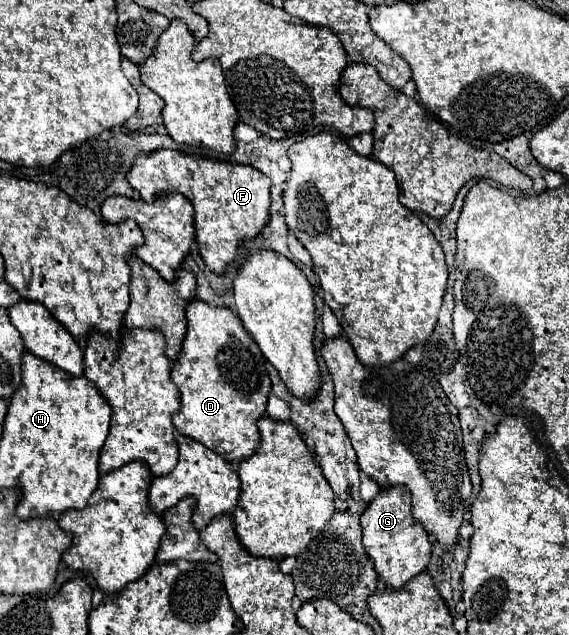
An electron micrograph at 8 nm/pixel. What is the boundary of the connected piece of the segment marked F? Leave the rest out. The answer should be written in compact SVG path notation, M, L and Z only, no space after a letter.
M160 149L138 157L136 165L128 173L128 181L146 203L154 203L164 191L176 191L194 205L200 255L206 267L216 275L222 275L228 269L228 263L234 263L240 255L240 245L256 239L270 221L270 179L250 165Z

